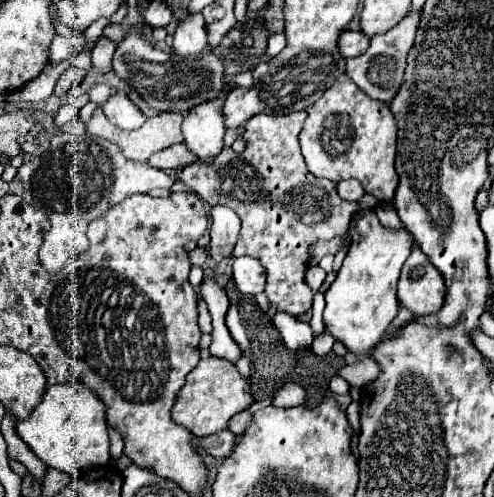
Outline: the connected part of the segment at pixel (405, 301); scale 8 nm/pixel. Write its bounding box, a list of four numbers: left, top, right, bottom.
[397,248,447,316]

